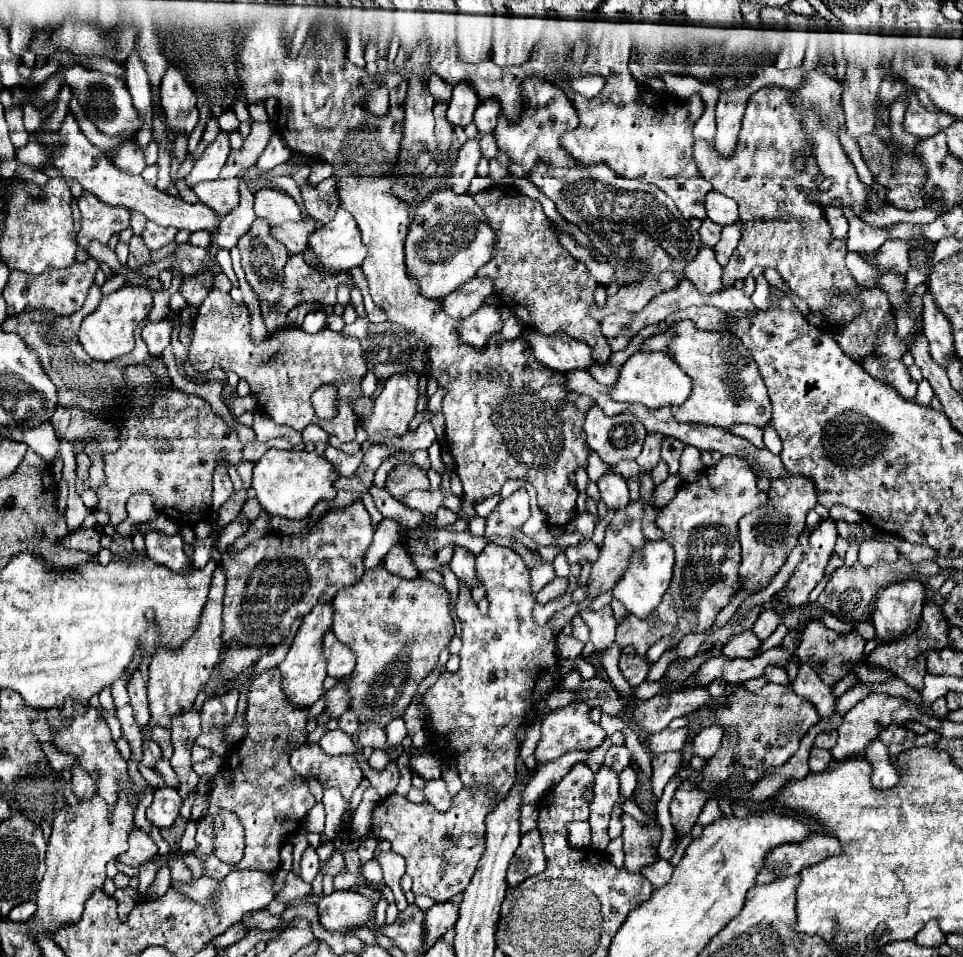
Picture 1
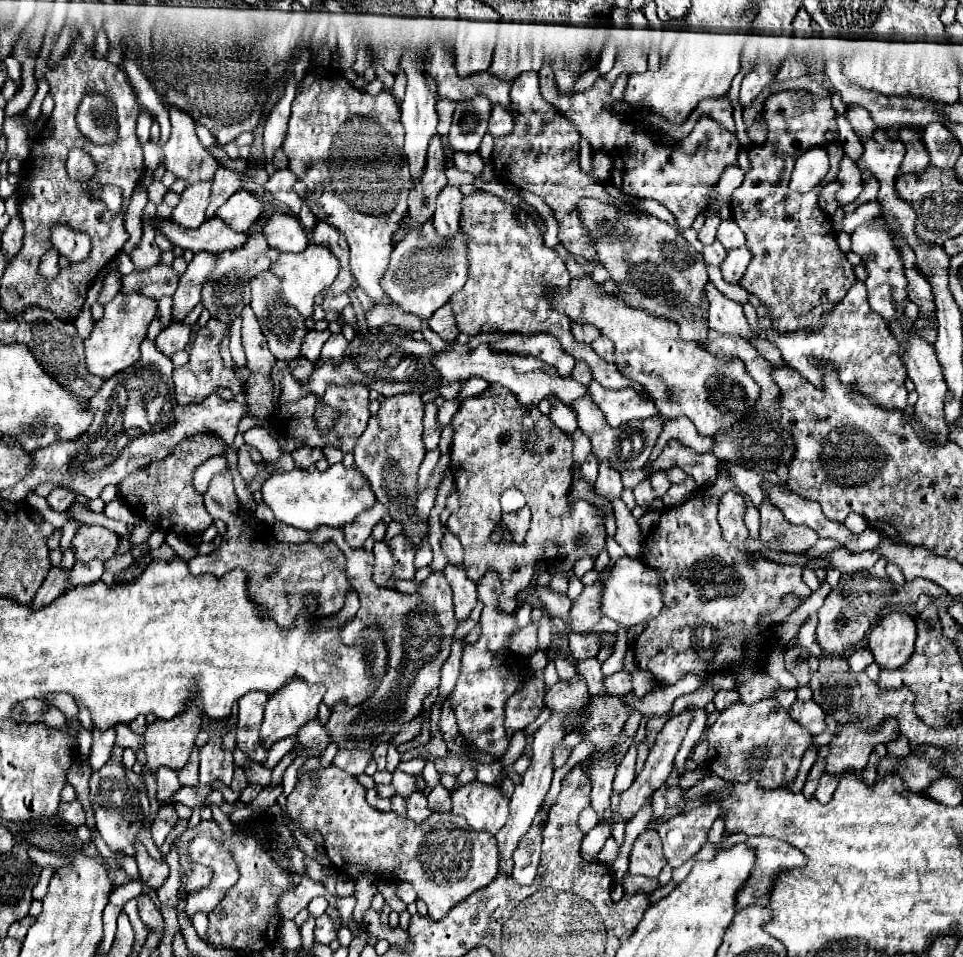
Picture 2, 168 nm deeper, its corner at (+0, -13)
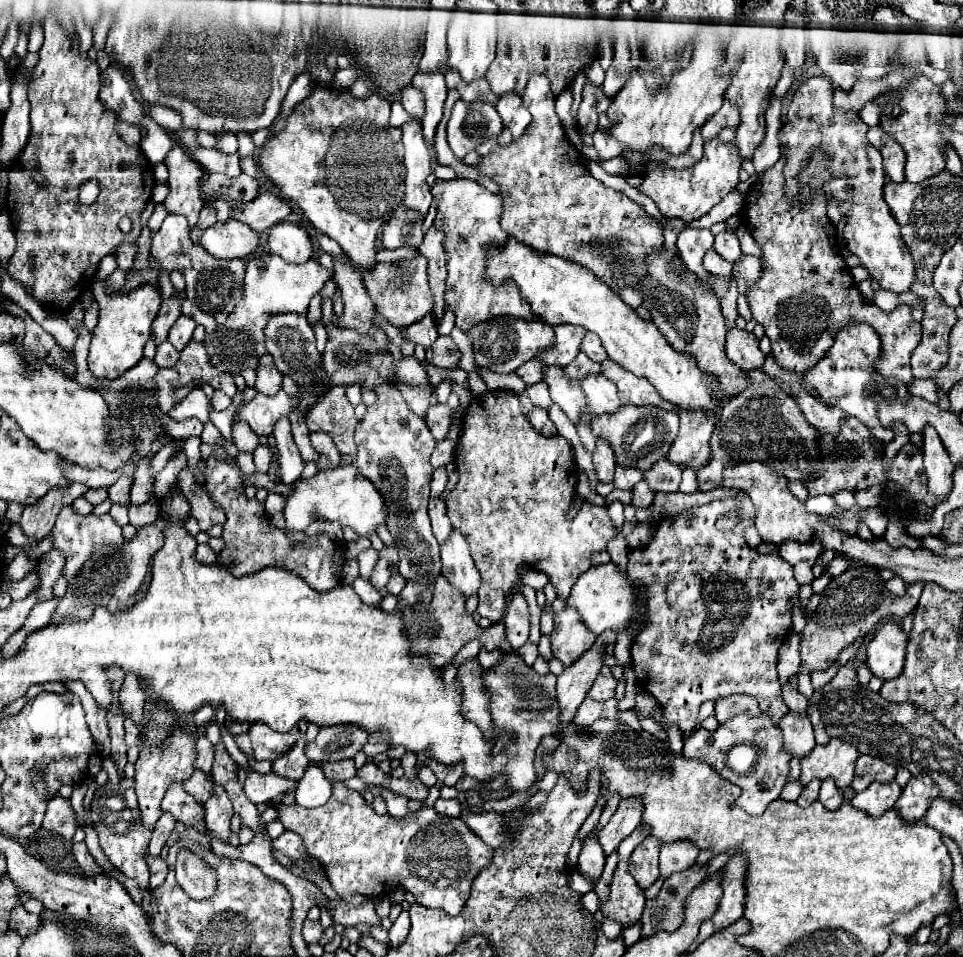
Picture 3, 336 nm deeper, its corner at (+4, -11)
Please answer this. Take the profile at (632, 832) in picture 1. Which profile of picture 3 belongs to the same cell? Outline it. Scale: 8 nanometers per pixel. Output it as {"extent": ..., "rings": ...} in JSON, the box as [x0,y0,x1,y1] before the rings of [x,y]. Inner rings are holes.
{"extent":[629,837,659,889],"rings":[[[645,837],[631,853],[629,873],[641,889],[651,887],[659,879],[659,845],[653,837]]]}

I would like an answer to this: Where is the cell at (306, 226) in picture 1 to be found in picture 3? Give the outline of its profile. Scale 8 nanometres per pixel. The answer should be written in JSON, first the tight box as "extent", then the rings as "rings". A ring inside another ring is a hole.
{"extent":[121,215,245,325],"rings":[[[167,215],[161,229],[155,233],[151,251],[149,251],[149,267],[141,271],[129,271],[127,279],[121,287],[123,293],[139,287],[139,285],[157,285],[161,271],[179,269],[185,277],[185,295],[191,299],[201,311],[209,313],[219,325],[225,323],[225,317],[233,311],[233,305],[241,301],[241,281],[245,273],[245,261],[217,261],[203,247],[195,247],[189,239],[189,227],[185,225],[185,217]]]}

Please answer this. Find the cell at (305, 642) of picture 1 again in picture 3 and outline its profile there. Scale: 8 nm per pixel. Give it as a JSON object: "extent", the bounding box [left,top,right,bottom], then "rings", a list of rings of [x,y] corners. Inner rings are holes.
{"extent":[249,721,307,761],"rings":[[[299,721],[289,733],[277,733],[265,723],[253,723],[249,729],[253,757],[257,761],[275,761],[277,757],[287,753],[305,731],[307,731],[305,721]]]}

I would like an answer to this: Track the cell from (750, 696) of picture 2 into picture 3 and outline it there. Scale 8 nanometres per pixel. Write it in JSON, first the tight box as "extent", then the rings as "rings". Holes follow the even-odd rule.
{"extent":[627,499,799,735],"rings":[[[715,499],[715,501],[707,503],[707,505],[691,507],[691,509],[681,511],[679,515],[673,515],[673,517],[663,519],[657,525],[655,537],[651,539],[651,543],[647,547],[643,547],[643,551],[641,551],[641,547],[629,551],[627,575],[629,575],[629,581],[633,581],[633,585],[639,589],[641,609],[643,609],[643,613],[641,613],[641,631],[635,635],[633,645],[631,645],[631,661],[633,661],[631,665],[633,665],[635,673],[637,673],[637,681],[641,685],[641,689],[649,691],[657,699],[657,703],[663,707],[665,719],[669,723],[677,723],[685,735],[689,735],[689,733],[695,731],[697,711],[699,711],[699,705],[703,701],[719,701],[719,699],[725,699],[725,697],[731,697],[731,695],[737,695],[737,693],[755,697],[755,701],[759,703],[761,711],[765,715],[773,717],[773,725],[779,725],[779,719],[789,713],[789,709],[787,709],[787,705],[783,701],[783,695],[781,695],[781,685],[777,681],[775,665],[777,665],[777,649],[783,645],[787,633],[791,631],[791,623],[793,623],[793,615],[787,609],[787,601],[793,599],[799,593],[799,583],[793,577],[791,565],[785,563],[785,561],[781,561],[779,555],[759,555],[757,551],[753,551],[747,545],[747,541],[743,537],[743,531],[753,523],[753,519],[755,519],[755,509],[753,509],[753,503],[751,501],[739,503],[739,501],[731,501],[731,499]],[[737,505],[739,505],[739,517],[741,517],[739,525],[735,525],[729,531],[717,529],[715,527],[715,521],[727,513],[727,507],[737,507]]]}

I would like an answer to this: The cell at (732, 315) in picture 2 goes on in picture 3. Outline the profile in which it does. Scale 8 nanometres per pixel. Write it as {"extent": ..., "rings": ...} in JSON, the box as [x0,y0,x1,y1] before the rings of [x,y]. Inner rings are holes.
{"extent":[727,329,765,371],"rings":[[[731,329],[727,333],[727,357],[741,369],[741,371],[753,371],[763,369],[765,355],[759,349],[759,341],[743,331],[743,329]]]}

